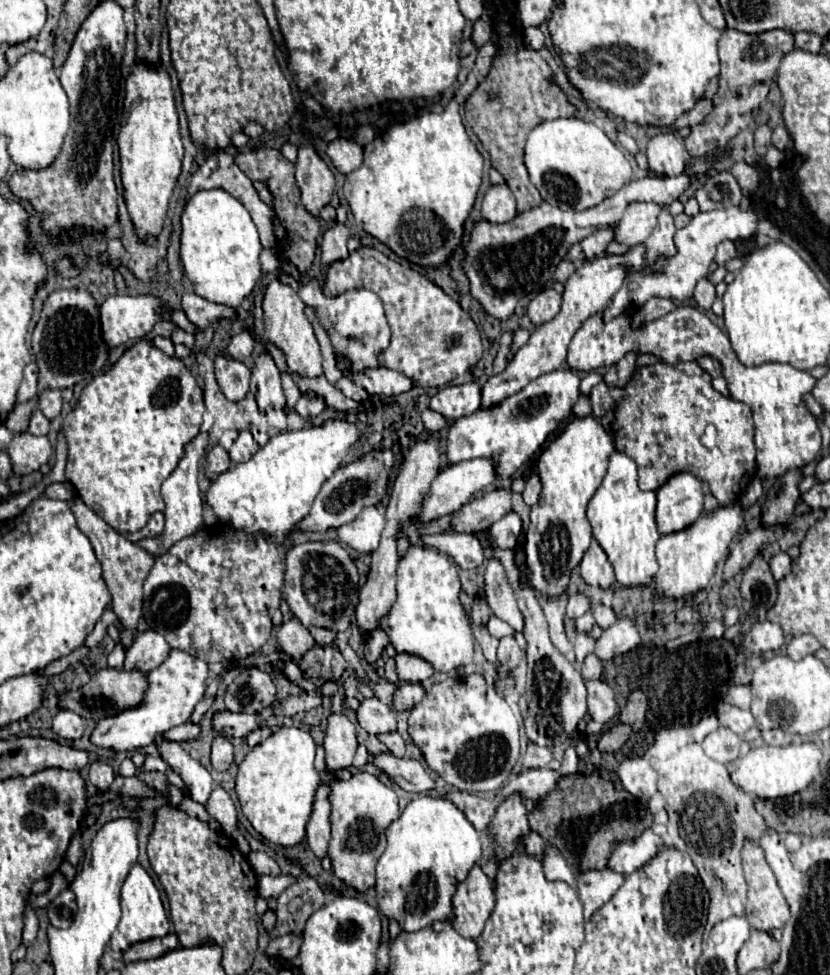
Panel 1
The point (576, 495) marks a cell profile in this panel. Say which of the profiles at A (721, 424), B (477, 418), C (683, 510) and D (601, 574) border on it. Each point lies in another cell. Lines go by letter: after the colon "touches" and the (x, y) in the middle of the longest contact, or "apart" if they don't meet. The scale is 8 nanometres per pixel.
A: touches (613, 441)
B: touches (539, 451)
C: apart
D: touches (584, 553)

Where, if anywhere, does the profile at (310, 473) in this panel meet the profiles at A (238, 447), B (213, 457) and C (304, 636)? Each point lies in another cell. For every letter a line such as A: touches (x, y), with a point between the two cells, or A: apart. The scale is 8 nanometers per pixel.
A: touches (247, 460)
B: touches (222, 473)
C: apart

